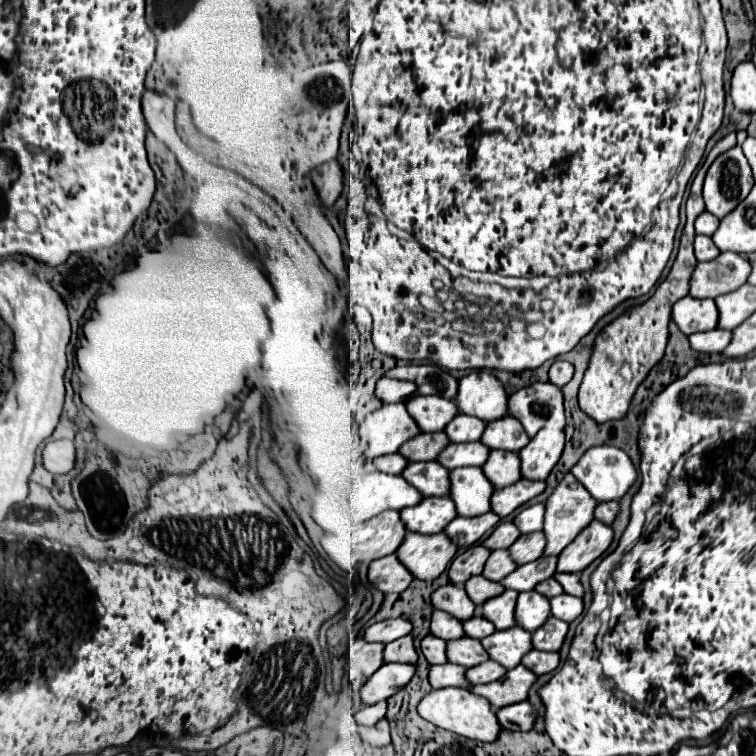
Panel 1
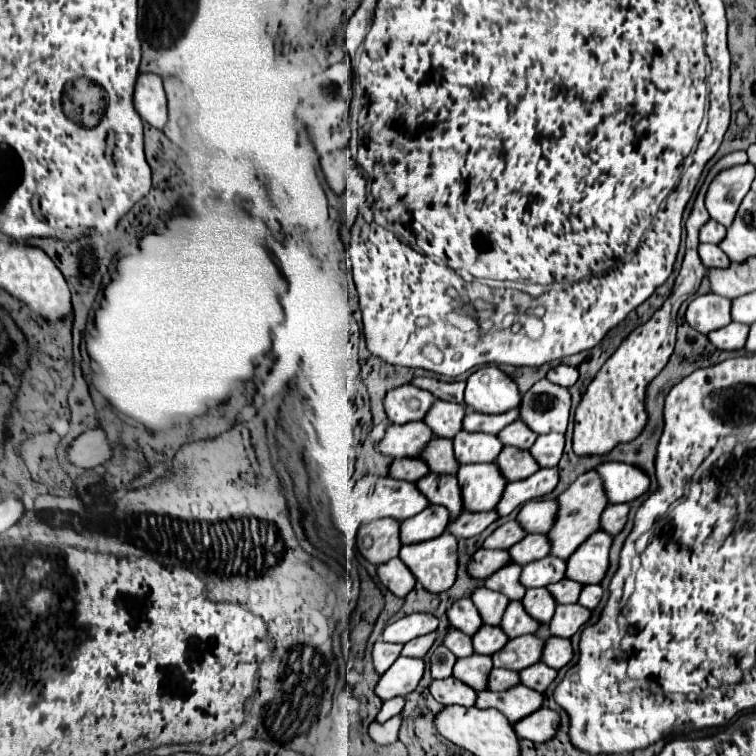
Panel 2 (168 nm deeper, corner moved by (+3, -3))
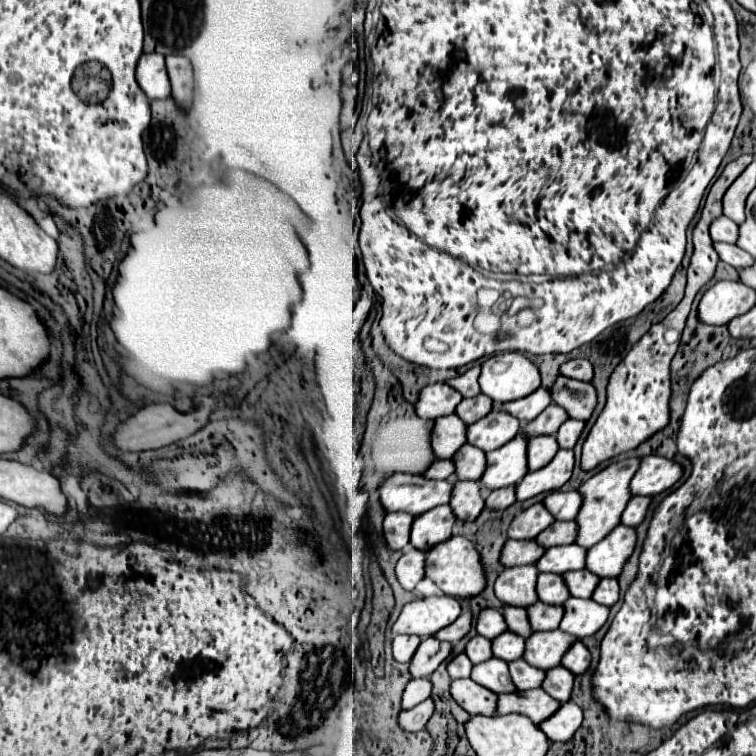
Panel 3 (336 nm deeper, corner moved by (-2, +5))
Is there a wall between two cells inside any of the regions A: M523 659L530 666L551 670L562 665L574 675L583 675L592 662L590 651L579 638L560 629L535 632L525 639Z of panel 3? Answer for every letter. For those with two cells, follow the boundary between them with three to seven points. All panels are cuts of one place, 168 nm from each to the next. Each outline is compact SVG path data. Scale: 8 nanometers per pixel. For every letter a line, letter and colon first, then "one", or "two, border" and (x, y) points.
A: two, border (579, 640), (561, 657), (561, 664)

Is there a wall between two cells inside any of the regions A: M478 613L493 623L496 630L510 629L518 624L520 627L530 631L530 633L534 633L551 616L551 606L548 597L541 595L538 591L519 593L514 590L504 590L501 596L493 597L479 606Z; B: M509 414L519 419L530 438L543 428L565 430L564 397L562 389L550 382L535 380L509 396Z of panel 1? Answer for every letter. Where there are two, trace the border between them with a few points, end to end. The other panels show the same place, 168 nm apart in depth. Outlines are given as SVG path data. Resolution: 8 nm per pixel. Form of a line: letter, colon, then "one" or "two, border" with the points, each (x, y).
A: two, border (519, 593), (516, 597), (514, 608), (516, 624)
B: one

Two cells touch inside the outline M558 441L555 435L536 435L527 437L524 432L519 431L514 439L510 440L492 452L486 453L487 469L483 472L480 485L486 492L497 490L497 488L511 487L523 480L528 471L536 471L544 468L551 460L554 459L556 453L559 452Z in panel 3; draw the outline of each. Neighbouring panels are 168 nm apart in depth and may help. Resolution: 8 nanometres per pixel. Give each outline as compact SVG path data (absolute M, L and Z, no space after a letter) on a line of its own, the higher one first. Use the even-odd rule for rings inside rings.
M519 431L519 435L504 444L502 448L486 453L487 469L483 472L480 483L486 492L511 487L512 484L523 480L529 471L527 441L529 437Z
M536 435L529 437L527 441L527 468L536 471L544 468L556 453L559 452L558 441L555 435Z

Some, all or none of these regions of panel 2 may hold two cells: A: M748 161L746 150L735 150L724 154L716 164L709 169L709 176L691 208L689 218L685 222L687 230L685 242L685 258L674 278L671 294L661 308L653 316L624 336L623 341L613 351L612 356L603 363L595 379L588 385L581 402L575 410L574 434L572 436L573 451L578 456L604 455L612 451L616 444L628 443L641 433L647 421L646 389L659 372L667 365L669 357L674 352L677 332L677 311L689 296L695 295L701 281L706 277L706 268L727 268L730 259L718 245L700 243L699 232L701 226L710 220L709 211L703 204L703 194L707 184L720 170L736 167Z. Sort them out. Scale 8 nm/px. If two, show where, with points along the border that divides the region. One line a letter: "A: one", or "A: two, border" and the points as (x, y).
A: two, border (700, 243), (697, 246), (697, 253), (700, 261), (706, 267)

